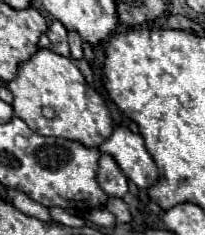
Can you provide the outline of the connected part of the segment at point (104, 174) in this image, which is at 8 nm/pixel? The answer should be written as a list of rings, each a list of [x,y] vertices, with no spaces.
[[[101,154],[101,158],[99,158],[99,174],[97,174],[97,180],[99,180],[99,186],[109,196],[123,198],[127,194],[127,178],[121,172],[119,164],[109,154]]]

